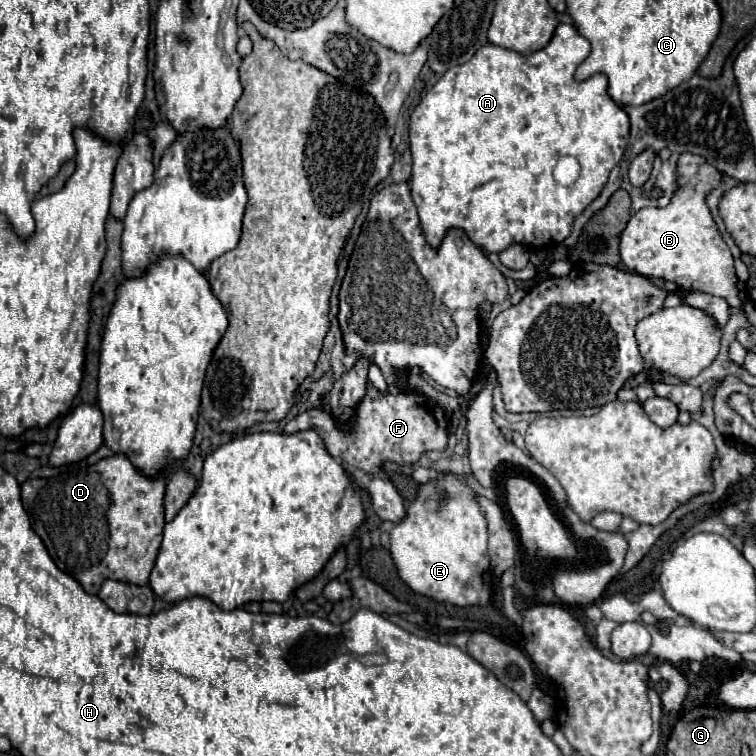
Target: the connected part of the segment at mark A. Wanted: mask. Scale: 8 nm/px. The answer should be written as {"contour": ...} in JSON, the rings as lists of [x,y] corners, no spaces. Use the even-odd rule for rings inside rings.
{"contour":[[[560,23],[552,41],[544,49],[530,53],[528,57],[520,57],[520,53],[492,45],[492,43],[480,47],[468,63],[448,69],[442,75],[442,79],[432,87],[432,91],[420,101],[420,105],[410,115],[410,141],[412,141],[412,159],[414,159],[410,181],[412,181],[412,199],[414,199],[414,205],[418,207],[420,225],[432,247],[438,247],[440,239],[446,235],[450,227],[464,229],[468,237],[472,239],[472,243],[476,243],[484,251],[494,251],[494,253],[498,253],[498,249],[504,249],[512,243],[520,243],[524,247],[542,247],[552,241],[560,243],[568,237],[574,217],[580,215],[600,195],[604,183],[608,181],[608,173],[622,159],[624,149],[628,145],[628,133],[630,133],[630,121],[626,111],[618,107],[606,93],[606,85],[608,85],[606,79],[588,79],[588,81],[574,79],[574,71],[578,63],[582,63],[588,55],[590,55],[590,43],[572,25]],[[564,155],[572,155],[580,163],[580,177],[576,179],[572,187],[562,187],[552,177],[552,171],[558,159]]]}

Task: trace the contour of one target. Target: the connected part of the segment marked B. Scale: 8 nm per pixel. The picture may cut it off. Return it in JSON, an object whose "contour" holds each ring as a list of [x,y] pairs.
{"contour":[[[684,153],[678,159],[678,177],[680,191],[668,207],[644,207],[630,217],[620,237],[622,263],[632,273],[672,281],[680,289],[710,293],[726,299],[730,307],[742,309],[744,303],[740,301],[736,289],[738,279],[734,273],[732,253],[704,201],[704,195],[712,187],[720,185],[722,175],[714,167],[708,167],[708,163],[704,163],[698,155]]]}

